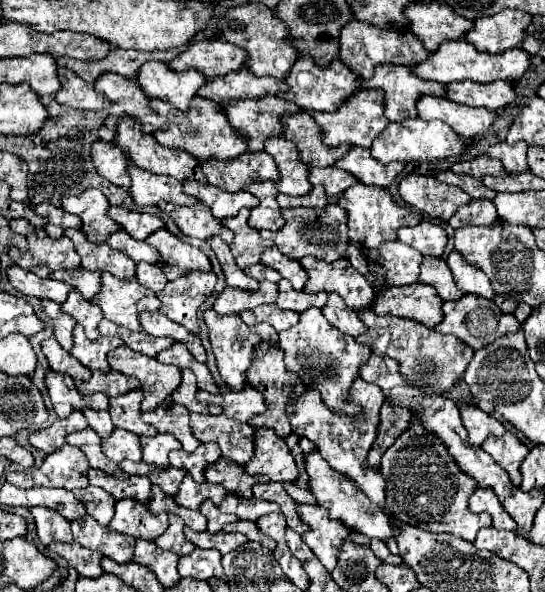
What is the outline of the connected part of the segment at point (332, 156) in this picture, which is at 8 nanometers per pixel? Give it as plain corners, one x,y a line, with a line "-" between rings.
309,112
287,116
283,126
285,126
285,138
297,144
301,158
309,168
333,166
351,148
351,146
337,146
337,148
325,146
321,142
321,128
317,126
317,122
313,122
313,116

